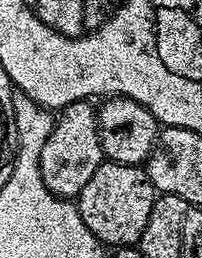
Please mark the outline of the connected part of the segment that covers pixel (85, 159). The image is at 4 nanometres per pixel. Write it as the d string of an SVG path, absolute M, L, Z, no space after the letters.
M75 100L67 104L62 110L64 116L55 121L42 146L40 155L40 169L42 170L42 182L46 190L50 190L55 196L65 198L79 197L82 186L90 182L90 177L98 166L105 163L106 157L100 141L100 125L98 112L91 108L88 100Z

